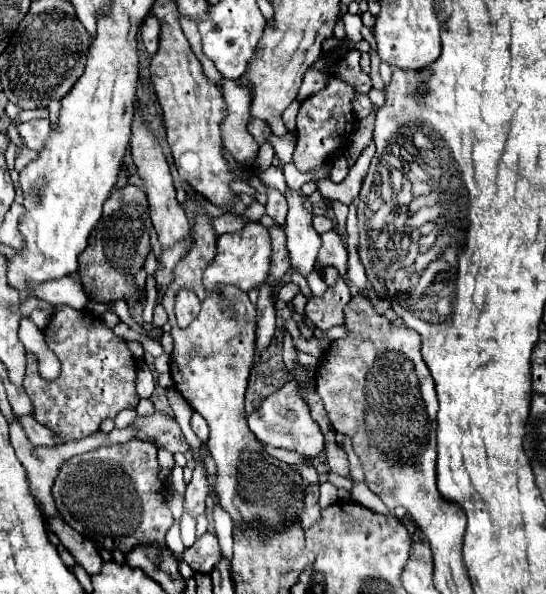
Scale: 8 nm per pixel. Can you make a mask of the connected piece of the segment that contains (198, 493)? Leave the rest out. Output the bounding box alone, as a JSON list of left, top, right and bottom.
[184,459,210,517]

